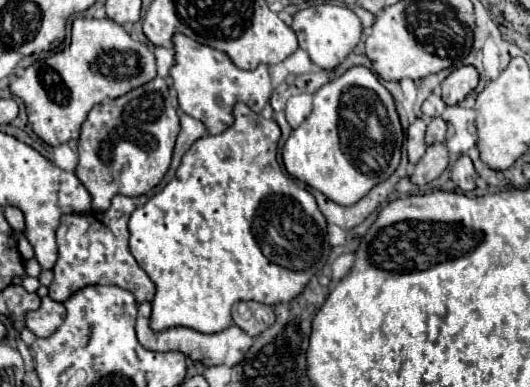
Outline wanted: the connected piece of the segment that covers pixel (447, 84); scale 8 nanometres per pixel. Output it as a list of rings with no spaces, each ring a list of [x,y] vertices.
[[[463,65],[453,69],[441,83],[441,97],[447,105],[463,101],[479,83],[479,73],[473,65]]]

